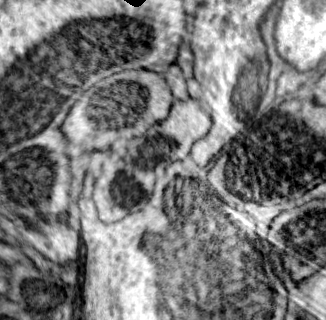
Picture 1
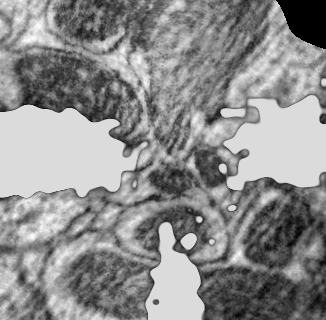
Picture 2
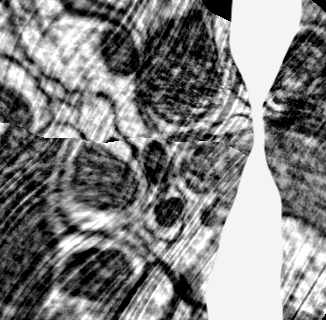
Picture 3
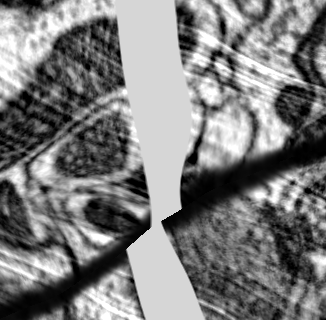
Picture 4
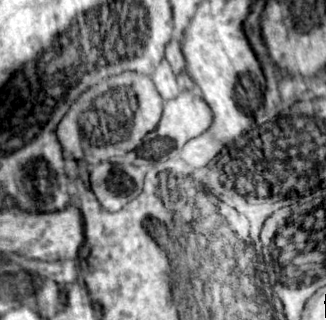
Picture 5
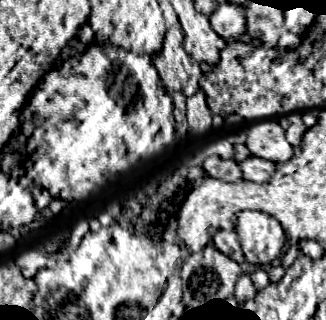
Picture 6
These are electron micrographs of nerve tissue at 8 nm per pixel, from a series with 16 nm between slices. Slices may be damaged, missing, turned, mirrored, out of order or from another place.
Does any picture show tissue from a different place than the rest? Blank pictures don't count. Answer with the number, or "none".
6

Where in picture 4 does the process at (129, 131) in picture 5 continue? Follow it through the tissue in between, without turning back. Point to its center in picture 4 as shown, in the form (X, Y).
(91, 155)

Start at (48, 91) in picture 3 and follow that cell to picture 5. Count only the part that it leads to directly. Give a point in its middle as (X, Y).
(174, 56)

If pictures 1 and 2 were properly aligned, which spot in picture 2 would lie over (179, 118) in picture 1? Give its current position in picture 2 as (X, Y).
(137, 193)

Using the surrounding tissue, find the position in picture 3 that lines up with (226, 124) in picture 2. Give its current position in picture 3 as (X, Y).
(199, 230)

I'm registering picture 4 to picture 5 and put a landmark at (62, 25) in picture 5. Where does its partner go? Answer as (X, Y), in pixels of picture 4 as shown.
(48, 52)

